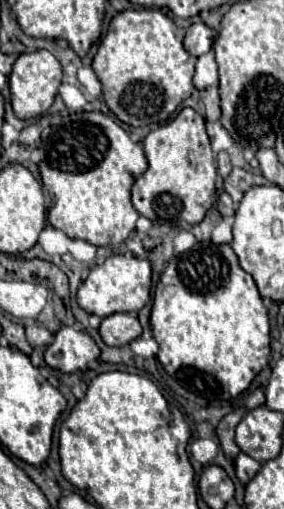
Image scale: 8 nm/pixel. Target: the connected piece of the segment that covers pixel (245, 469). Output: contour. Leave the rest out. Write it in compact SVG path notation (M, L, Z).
M240 452L240 454L236 456L236 460L234 460L234 466L236 466L236 478L238 478L242 484L246 484L246 482L250 482L250 480L256 476L256 472L258 472L258 468L260 468L260 462L254 460L254 458L250 458L248 454Z

